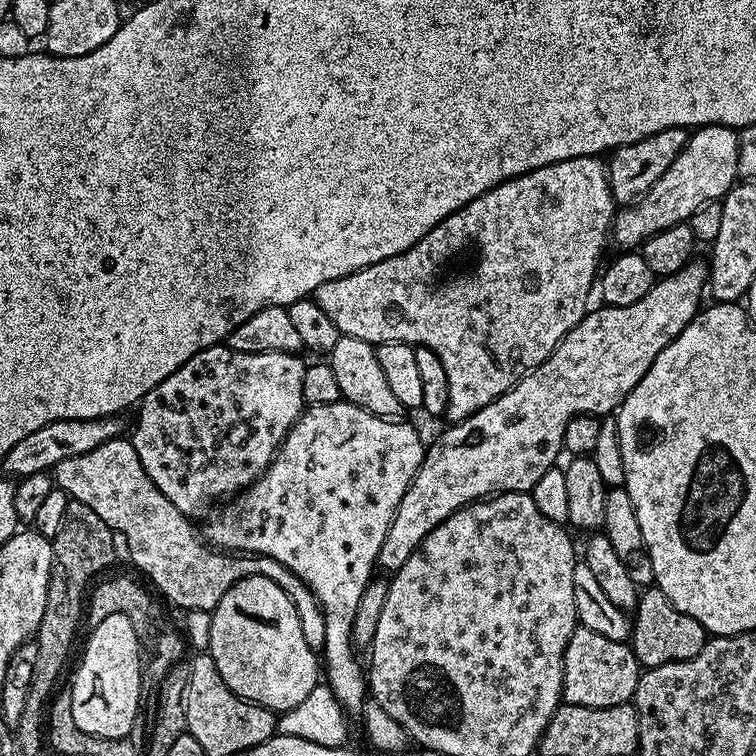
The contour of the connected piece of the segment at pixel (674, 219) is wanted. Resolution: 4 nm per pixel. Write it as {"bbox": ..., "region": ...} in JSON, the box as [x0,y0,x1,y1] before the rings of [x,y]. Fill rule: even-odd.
{"bbox":[611,124,739,249],"region":[[[709,124],[695,129],[689,135],[688,145],[681,150],[678,158],[674,158],[674,162],[670,162],[670,170],[666,170],[666,174],[662,174],[662,178],[658,178],[658,182],[654,182],[654,186],[648,189],[639,200],[621,207],[617,211],[612,222],[611,239],[617,240],[621,244],[619,246],[621,249],[635,249],[637,246],[643,245],[644,241],[649,240],[654,234],[675,224],[685,223],[694,214],[694,210],[698,210],[703,204],[723,200],[726,193],[738,180],[739,141],[737,129],[727,128],[724,124]]]}

